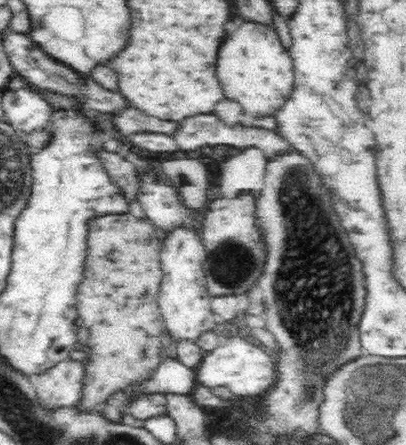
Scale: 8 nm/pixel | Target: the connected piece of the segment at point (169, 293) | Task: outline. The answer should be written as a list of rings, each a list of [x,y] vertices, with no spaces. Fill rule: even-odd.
[[[184,226],[175,227],[166,234],[162,240],[162,250],[160,250],[160,260],[162,260],[162,272],[164,278],[158,304],[164,316],[164,324],[170,330],[174,340],[197,339],[206,330],[212,330],[216,324],[221,324],[215,313],[211,309],[211,297],[209,290],[206,289],[206,278],[204,277],[204,262],[208,255],[200,236]]]

